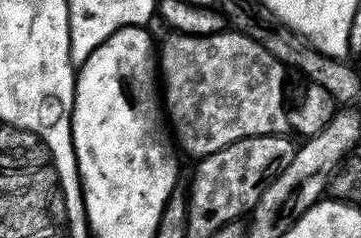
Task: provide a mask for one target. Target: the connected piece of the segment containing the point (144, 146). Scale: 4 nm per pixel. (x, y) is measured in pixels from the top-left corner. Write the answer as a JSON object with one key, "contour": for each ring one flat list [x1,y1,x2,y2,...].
{"contour":[[124,27,116,31,85,59,85,68,80,68,73,110,73,144,85,201,174,202,177,178,181,175,181,167,177,164,179,151,163,110,163,91,159,86,159,47,153,44,149,33,142,27]]}

